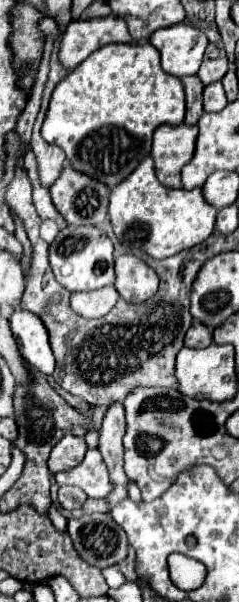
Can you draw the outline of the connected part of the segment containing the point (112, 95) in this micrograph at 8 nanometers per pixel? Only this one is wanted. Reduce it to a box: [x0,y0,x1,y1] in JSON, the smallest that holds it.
[41,44,183,188]

